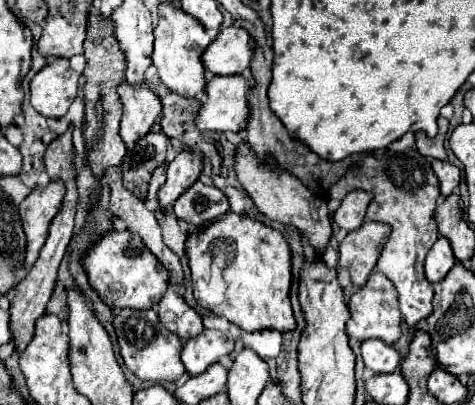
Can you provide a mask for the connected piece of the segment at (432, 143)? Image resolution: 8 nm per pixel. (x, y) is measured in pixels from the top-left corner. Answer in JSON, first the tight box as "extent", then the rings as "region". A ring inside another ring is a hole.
{"extent":[416,130,448,160],"region":[[[444,130],[436,138],[428,138],[424,132],[416,132],[416,148],[420,150],[420,154],[430,158],[438,158],[438,160],[448,158],[444,148]]]}

